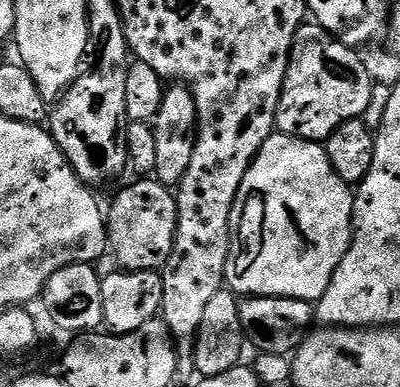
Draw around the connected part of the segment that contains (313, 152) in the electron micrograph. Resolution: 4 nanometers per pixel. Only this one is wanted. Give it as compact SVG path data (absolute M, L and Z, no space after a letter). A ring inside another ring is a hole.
M272 133L255 154L233 201L231 244L223 274L226 286L239 297L264 295L318 301L329 289L333 273L349 249L354 221L355 196L348 183L337 177L326 146L319 141Z

